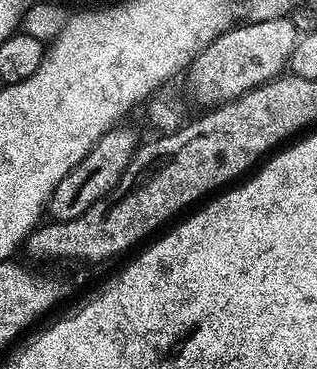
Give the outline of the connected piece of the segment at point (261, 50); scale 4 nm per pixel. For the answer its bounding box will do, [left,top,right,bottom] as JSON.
[186,17,301,105]

